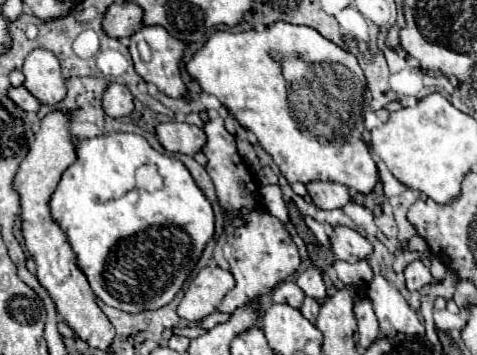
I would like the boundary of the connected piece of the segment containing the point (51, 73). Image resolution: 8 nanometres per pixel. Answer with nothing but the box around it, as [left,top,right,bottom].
[22,49,66,105]

